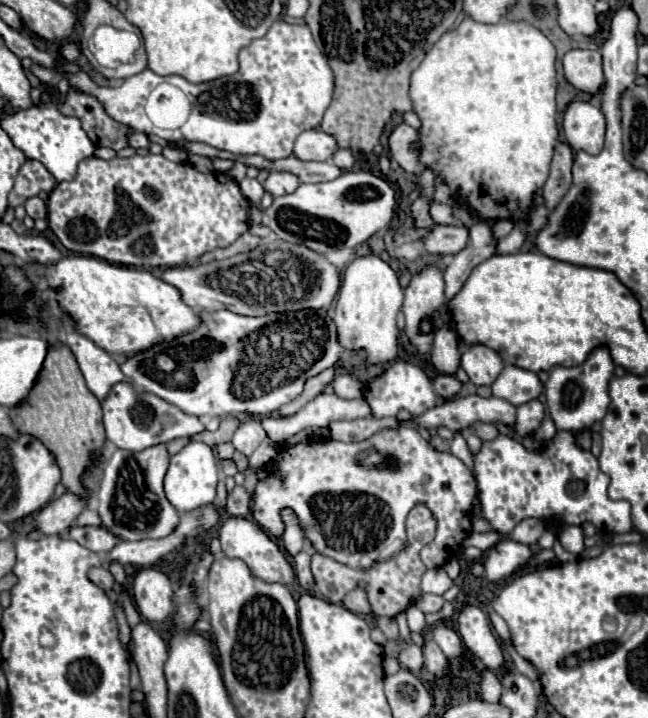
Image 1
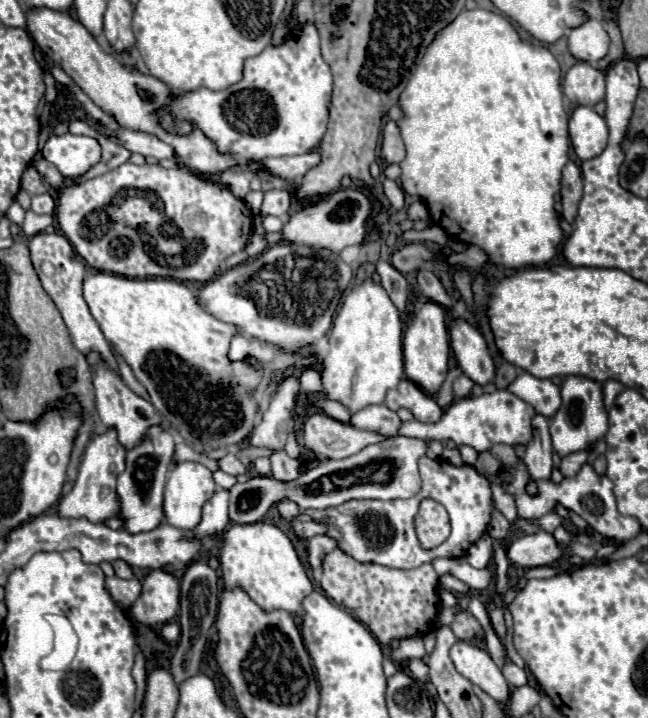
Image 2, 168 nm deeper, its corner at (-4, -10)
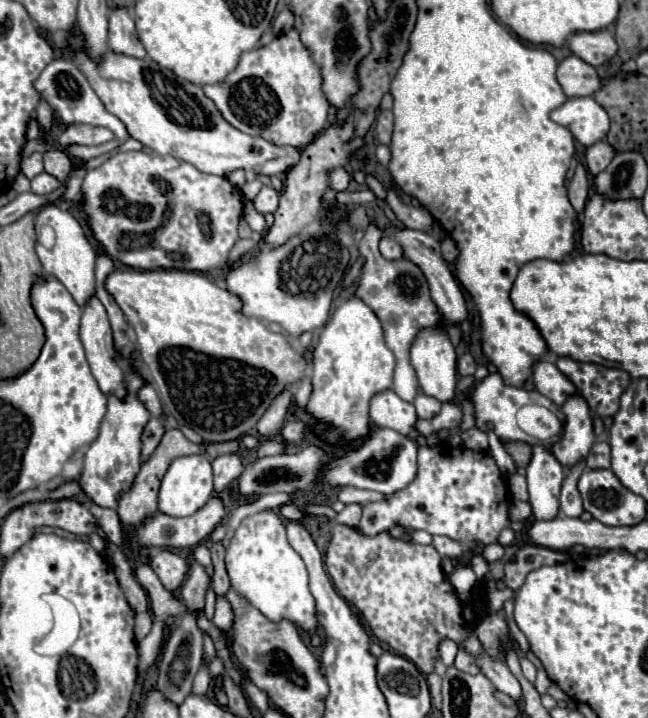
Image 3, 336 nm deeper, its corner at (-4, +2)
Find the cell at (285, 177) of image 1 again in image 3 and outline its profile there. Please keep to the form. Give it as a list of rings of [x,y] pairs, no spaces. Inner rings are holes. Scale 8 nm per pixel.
[[[262,188],[256,198],[254,198],[254,208],[260,212],[260,214],[274,214],[276,208],[278,208],[278,192],[274,188]]]

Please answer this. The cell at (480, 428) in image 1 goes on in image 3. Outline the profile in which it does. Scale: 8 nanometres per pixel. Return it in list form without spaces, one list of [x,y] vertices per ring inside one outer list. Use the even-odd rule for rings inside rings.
[[[504,442],[504,444],[506,444],[506,450],[510,452],[512,460],[516,462],[516,466],[526,468],[528,462],[530,462],[530,458],[532,458],[532,446],[530,444],[522,444],[522,442],[516,442],[516,444]]]

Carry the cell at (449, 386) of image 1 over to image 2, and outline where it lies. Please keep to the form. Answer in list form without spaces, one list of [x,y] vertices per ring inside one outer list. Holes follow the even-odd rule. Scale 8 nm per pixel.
[[[460,374],[460,376],[454,380],[454,386],[452,386],[454,396],[456,396],[456,398],[466,398],[466,396],[470,396],[472,386],[474,386],[474,384],[472,384],[472,380],[468,380],[468,376]]]

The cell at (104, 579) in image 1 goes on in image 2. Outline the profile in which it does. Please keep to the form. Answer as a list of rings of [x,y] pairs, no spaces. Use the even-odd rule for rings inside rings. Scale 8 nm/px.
[[[112,576],[112,578],[106,578],[106,590],[110,592],[112,600],[120,606],[120,608],[128,608],[136,596],[140,594],[140,582],[136,578],[132,580],[122,580],[118,576]]]

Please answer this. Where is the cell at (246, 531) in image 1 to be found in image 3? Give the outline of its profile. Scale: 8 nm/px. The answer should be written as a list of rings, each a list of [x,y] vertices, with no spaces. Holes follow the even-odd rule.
[[[266,510],[240,522],[226,550],[226,572],[232,590],[246,598],[246,602],[260,610],[270,622],[290,620],[304,632],[314,632],[318,628],[316,602],[308,590],[306,566],[300,554],[286,540],[284,520],[280,514]]]

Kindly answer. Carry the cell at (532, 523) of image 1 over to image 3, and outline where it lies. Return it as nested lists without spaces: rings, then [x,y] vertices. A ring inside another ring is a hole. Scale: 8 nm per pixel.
[[[582,460],[580,464],[570,468],[570,474],[566,476],[564,484],[562,484],[562,494],[560,494],[560,512],[564,516],[582,516],[584,508],[582,508],[582,498],[578,492],[578,478],[582,474],[582,470],[586,468],[586,462]]]

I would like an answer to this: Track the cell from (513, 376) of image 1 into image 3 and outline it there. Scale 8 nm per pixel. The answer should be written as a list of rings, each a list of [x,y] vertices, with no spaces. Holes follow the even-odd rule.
[[[538,362],[534,366],[534,386],[540,394],[548,396],[556,406],[562,406],[576,394],[576,386],[550,362]]]

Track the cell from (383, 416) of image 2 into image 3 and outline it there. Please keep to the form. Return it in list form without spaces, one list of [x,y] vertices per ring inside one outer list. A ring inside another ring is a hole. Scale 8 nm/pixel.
[[[384,390],[372,398],[370,404],[370,418],[376,426],[392,428],[402,436],[418,442],[420,446],[426,444],[426,436],[422,436],[416,428],[418,416],[410,402],[402,400],[396,392]]]

